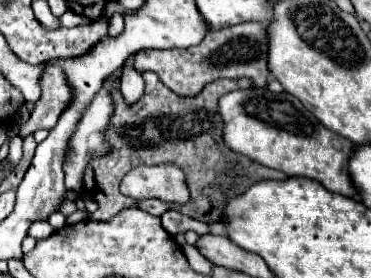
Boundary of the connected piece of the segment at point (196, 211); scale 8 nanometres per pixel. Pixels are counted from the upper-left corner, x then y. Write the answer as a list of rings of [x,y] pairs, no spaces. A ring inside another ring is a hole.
[[[143,73],[143,79],[145,79],[145,95],[133,107],[127,107],[121,91],[115,93],[115,113],[111,117],[105,135],[113,151],[105,157],[93,159],[87,167],[83,193],[99,203],[93,221],[109,221],[121,209],[139,205],[143,211],[151,215],[163,215],[165,211],[175,209],[187,217],[213,223],[221,221],[227,201],[243,195],[253,183],[263,179],[287,179],[283,173],[267,169],[257,161],[243,157],[241,153],[231,153],[231,149],[223,145],[223,119],[219,117],[219,99],[235,89],[255,87],[253,81],[219,79],[215,83],[209,83],[197,97],[179,97],[171,89],[167,89],[155,73]],[[141,159],[143,165],[161,165],[175,161],[175,165],[179,165],[187,175],[191,201],[187,205],[163,203],[157,199],[137,203],[125,197],[119,191],[119,183],[125,173],[141,165]]]

